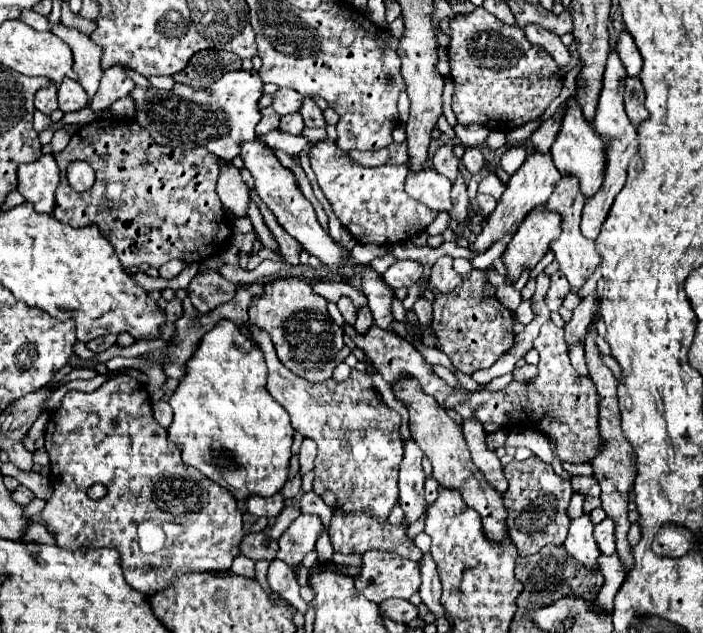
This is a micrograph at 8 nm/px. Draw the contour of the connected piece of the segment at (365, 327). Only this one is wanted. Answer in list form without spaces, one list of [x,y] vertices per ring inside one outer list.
[[[369,307],[359,309],[357,323],[355,323],[355,331],[359,331],[359,335],[365,335],[365,333],[367,333],[371,327],[373,327],[373,315],[371,315]]]

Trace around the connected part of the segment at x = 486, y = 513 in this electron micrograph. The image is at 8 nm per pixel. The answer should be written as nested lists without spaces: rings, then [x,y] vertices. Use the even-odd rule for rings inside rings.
[[[411,377],[401,379],[399,383],[393,385],[393,393],[395,397],[405,403],[407,411],[409,411],[409,431],[415,437],[417,445],[421,447],[421,451],[431,459],[433,463],[433,477],[439,481],[441,487],[445,489],[457,489],[465,501],[467,507],[473,507],[481,519],[483,519],[483,531],[485,537],[489,541],[501,543],[507,537],[507,509],[503,507],[503,499],[501,493],[497,493],[483,477],[483,473],[479,475],[479,469],[473,465],[471,455],[467,451],[465,445],[465,437],[461,427],[445,413],[443,407],[439,407],[435,403],[435,399],[431,399],[431,395],[425,395],[419,387],[419,383]]]

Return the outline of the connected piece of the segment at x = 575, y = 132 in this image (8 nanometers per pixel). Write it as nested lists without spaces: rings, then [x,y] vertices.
[[[575,105],[567,107],[561,131],[559,131],[559,135],[551,147],[551,155],[553,155],[555,167],[563,175],[571,175],[571,177],[579,179],[579,187],[581,187],[585,197],[595,195],[603,183],[605,165],[607,165],[605,163],[605,159],[607,159],[605,147],[607,147],[607,143],[601,139],[601,135],[595,131],[595,127],[591,123],[587,123],[587,119],[583,119],[581,109]]]

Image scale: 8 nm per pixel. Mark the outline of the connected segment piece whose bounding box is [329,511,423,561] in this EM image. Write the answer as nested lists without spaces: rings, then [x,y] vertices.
[[[355,511],[355,515],[343,515],[343,513],[335,513],[331,523],[329,523],[329,539],[331,545],[337,553],[343,555],[351,555],[351,553],[365,553],[369,549],[389,549],[395,551],[407,559],[419,561],[421,559],[421,551],[415,547],[415,543],[407,537],[407,523],[401,525],[393,525],[393,531],[387,529],[387,525],[377,523],[377,519],[371,519],[371,515],[367,513],[359,513]]]

